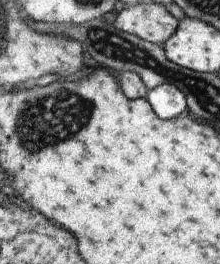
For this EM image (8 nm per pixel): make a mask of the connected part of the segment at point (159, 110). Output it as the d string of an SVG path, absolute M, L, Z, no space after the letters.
M170 82L149 89L148 99L154 112L164 120L180 116L188 107L184 93Z

